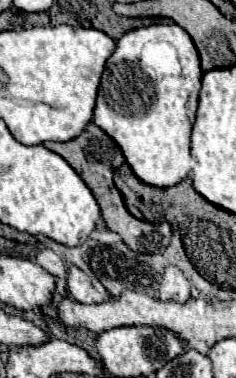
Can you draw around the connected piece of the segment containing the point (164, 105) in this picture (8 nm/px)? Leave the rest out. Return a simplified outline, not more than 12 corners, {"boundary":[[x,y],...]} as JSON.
{"boundary":[[177,24],[117,40],[93,122],[135,176],[191,170],[201,64]]}

